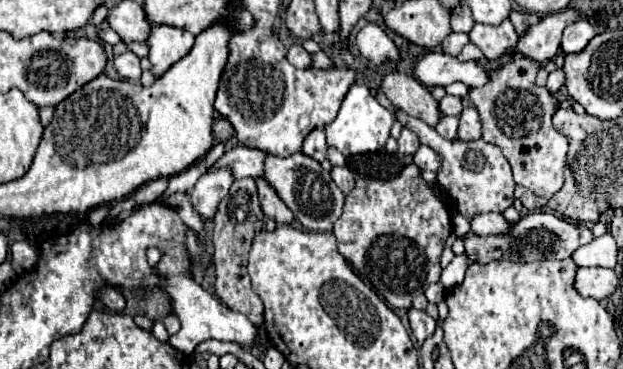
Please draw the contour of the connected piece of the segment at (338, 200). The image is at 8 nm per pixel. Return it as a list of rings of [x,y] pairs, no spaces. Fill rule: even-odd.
[[[294,153],[290,157],[268,155],[264,163],[264,179],[276,189],[280,199],[306,229],[332,231],[336,219],[342,215],[344,193],[336,187],[330,173],[324,171],[318,161],[304,153]]]

